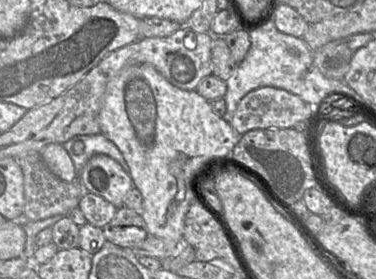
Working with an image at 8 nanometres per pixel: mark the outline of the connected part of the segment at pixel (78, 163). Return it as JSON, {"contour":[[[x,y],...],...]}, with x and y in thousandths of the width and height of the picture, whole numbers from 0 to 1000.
{"contour":[[[274,480],[207,484],[168,513],[168,523],[197,584],[205,642],[231,577],[255,552],[279,552],[301,566],[338,624],[346,620],[346,602],[316,530]]]}

